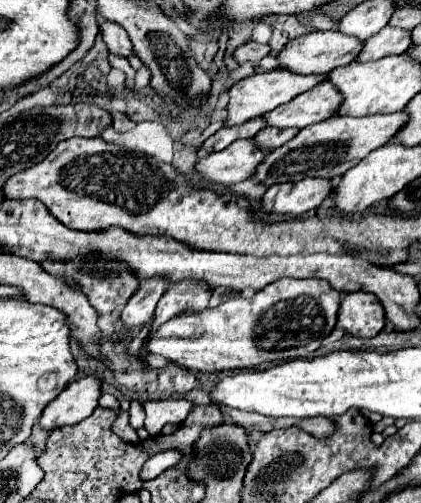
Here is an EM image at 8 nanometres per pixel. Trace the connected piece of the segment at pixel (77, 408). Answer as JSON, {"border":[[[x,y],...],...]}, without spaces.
{"border":[[[93,375],[81,377],[73,383],[69,383],[59,393],[59,397],[55,397],[45,407],[39,423],[47,431],[51,431],[55,427],[63,427],[63,425],[75,425],[95,411],[101,395],[103,395],[101,381],[97,377],[93,377]]]}

